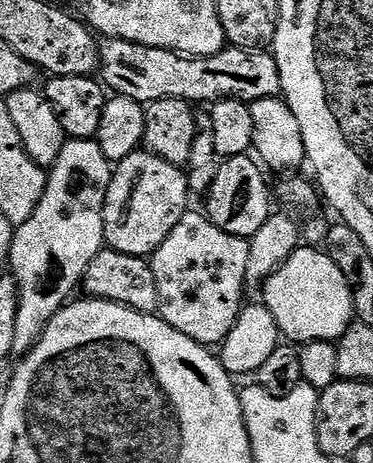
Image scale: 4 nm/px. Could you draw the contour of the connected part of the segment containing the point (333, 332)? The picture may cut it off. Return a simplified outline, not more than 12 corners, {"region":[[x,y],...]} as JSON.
{"region":[[300,248],[261,287],[288,343],[334,342],[357,314],[347,277]]}

